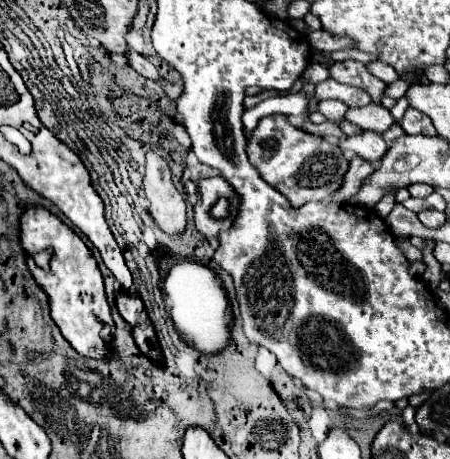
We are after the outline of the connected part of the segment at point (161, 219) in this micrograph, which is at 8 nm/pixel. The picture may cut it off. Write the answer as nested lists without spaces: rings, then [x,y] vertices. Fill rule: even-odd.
[[[155,151],[147,153],[143,191],[149,201],[149,213],[167,235],[183,235],[187,227],[185,199],[171,181],[171,171]]]

